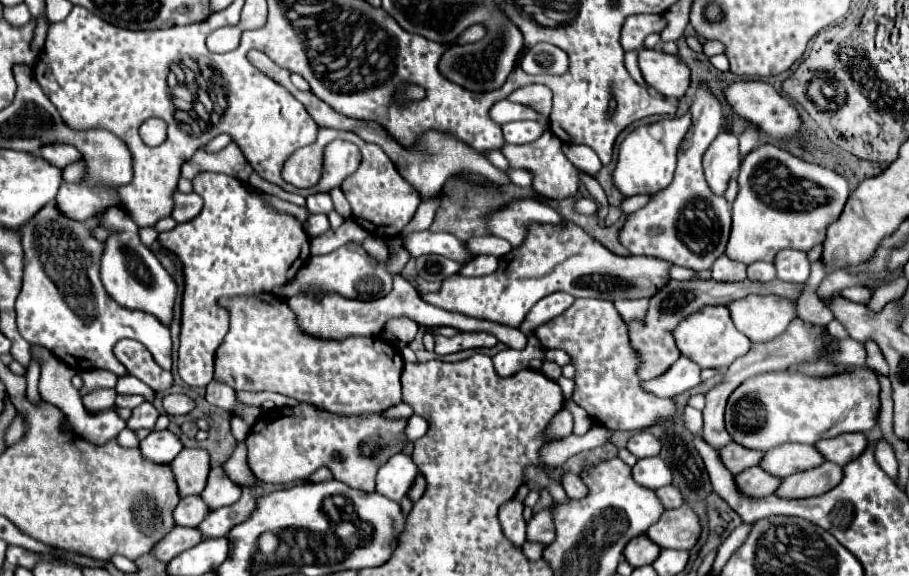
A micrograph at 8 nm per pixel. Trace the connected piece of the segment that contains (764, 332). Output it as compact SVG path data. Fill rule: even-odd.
M749 295L729 303L729 311L735 327L753 343L779 337L799 317L797 303L779 295Z

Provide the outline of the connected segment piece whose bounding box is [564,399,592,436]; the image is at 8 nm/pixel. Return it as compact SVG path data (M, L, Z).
M571 399L566 400L564 408L569 409L573 415L573 433L578 436L582 436L587 433L592 425L592 419L587 415L586 411L571 401Z

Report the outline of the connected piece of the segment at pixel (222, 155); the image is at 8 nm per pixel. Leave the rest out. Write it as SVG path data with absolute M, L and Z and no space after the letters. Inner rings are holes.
M229 143L225 149L221 149L219 153L205 153L203 149L199 149L193 159L189 159L183 169L181 169L181 175L185 179L191 179L203 171L213 171L213 173L223 173L223 175L231 175L231 177L237 177L239 181L243 183L249 183L251 187L267 193L267 195L275 195L283 201L289 201L289 203L297 203L297 195L295 193L287 193L283 191L281 187L269 183L269 181L263 181L255 171L253 167L245 161L241 149L235 145L235 143Z

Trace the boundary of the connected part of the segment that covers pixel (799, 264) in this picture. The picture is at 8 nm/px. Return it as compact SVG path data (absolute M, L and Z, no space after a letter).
M783 249L775 257L775 267L779 279L787 283L805 283L809 277L809 259L805 251Z

